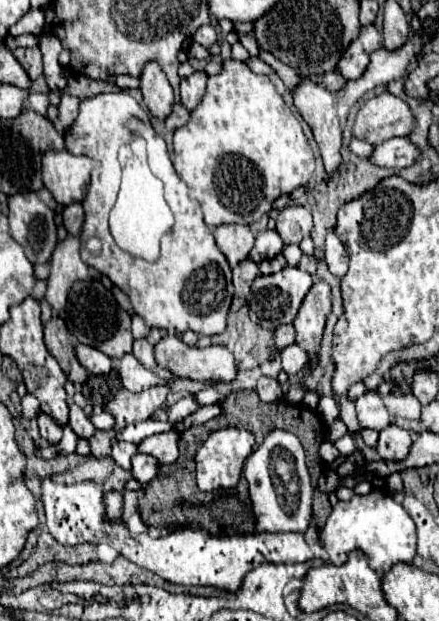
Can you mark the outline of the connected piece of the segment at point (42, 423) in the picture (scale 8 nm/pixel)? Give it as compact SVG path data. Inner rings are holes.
M38 414L38 426L40 426L40 434L42 438L48 440L48 444L58 444L62 438L62 426L56 426L56 422L52 422L52 418L48 418L46 414Z

